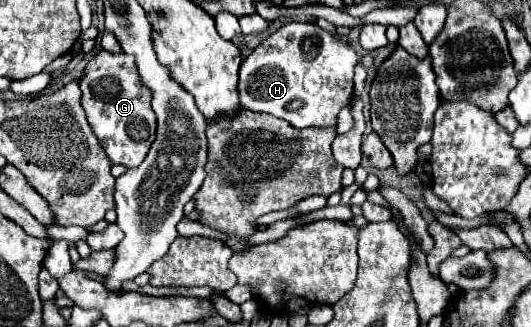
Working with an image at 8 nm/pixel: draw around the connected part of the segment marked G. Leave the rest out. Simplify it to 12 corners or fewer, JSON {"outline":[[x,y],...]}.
{"outline":[[97,53],[81,103],[115,165],[155,141],[151,93],[133,57]]}

